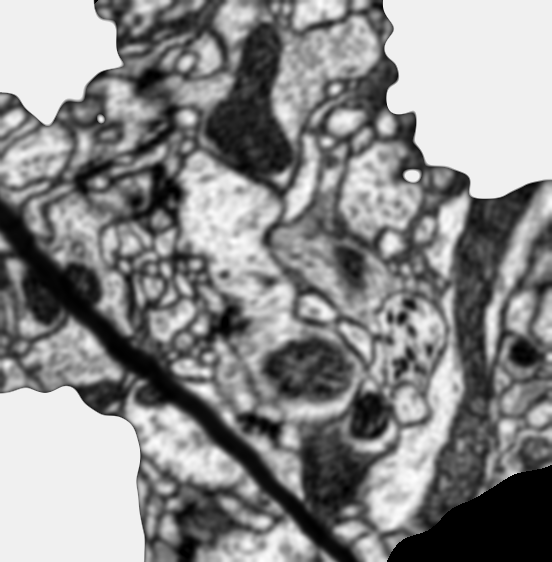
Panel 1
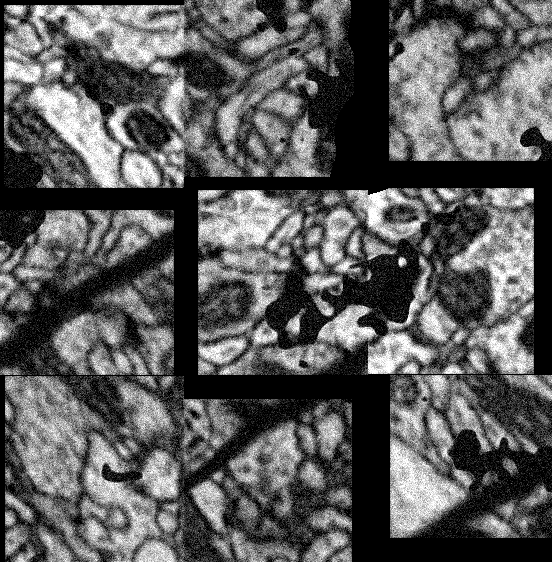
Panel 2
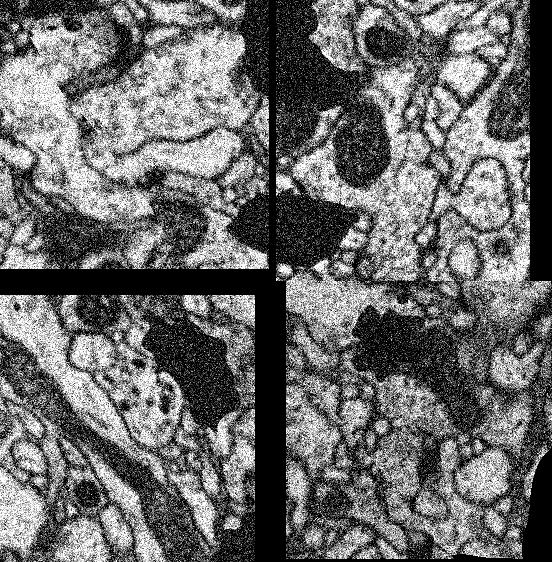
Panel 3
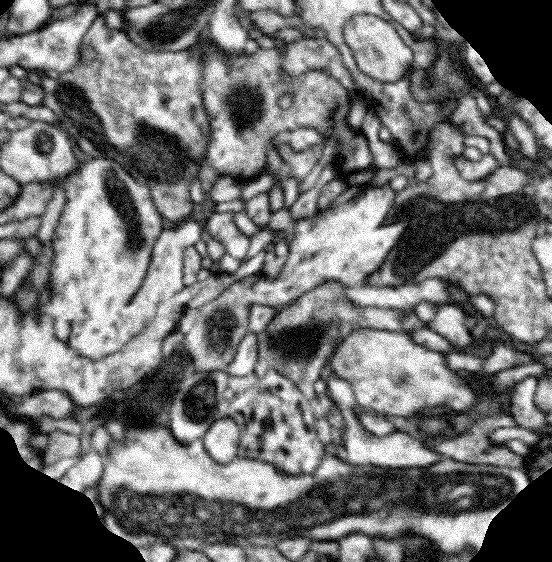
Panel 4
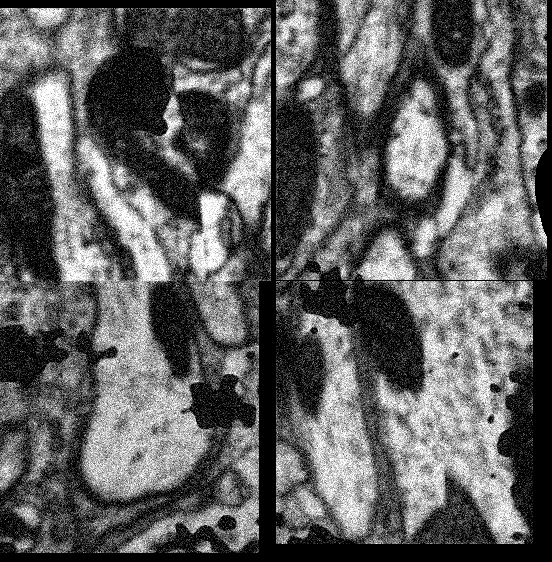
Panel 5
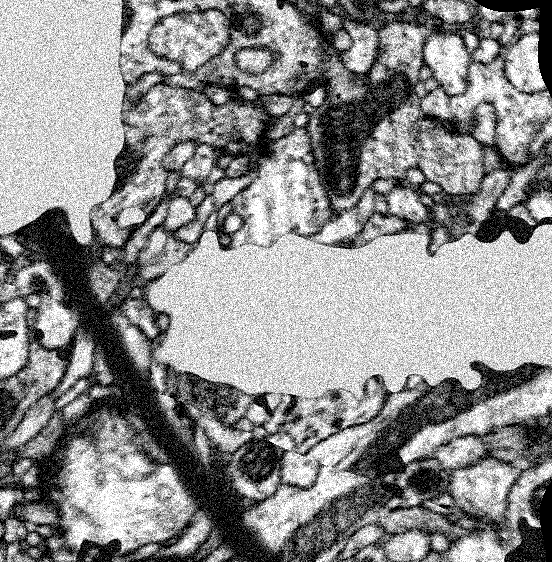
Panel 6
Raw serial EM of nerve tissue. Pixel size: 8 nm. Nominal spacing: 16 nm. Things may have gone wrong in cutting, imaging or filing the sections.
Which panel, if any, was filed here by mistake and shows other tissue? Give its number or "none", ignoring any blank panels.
5

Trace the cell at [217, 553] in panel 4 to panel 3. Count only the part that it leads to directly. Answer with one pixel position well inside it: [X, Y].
[32, 423]

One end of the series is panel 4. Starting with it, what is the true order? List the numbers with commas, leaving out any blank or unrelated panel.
4, 2, 1, 6, 3

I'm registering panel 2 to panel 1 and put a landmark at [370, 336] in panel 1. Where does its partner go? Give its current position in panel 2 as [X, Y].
[221, 364]

